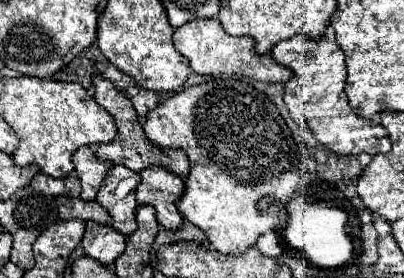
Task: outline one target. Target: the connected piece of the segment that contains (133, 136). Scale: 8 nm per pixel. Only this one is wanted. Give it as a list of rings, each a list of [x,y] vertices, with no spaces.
[[[92,78],[92,84],[94,84],[96,102],[114,116],[116,128],[118,128],[118,134],[110,144],[96,146],[96,158],[100,162],[122,164],[122,166],[126,166],[126,168],[130,168],[134,172],[142,172],[144,168],[150,168],[150,166],[160,166],[160,168],[166,168],[168,172],[172,172],[172,174],[176,174],[180,178],[188,176],[188,156],[182,150],[164,150],[164,148],[158,148],[158,146],[150,144],[150,140],[146,140],[146,136],[144,136],[144,130],[142,130],[142,126],[138,122],[138,114],[132,108],[130,100],[122,92],[118,92],[110,80]]]

